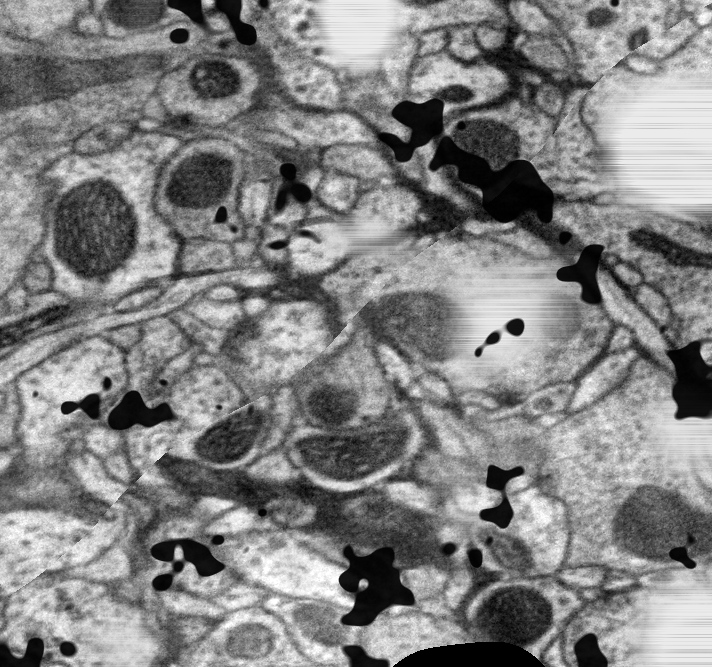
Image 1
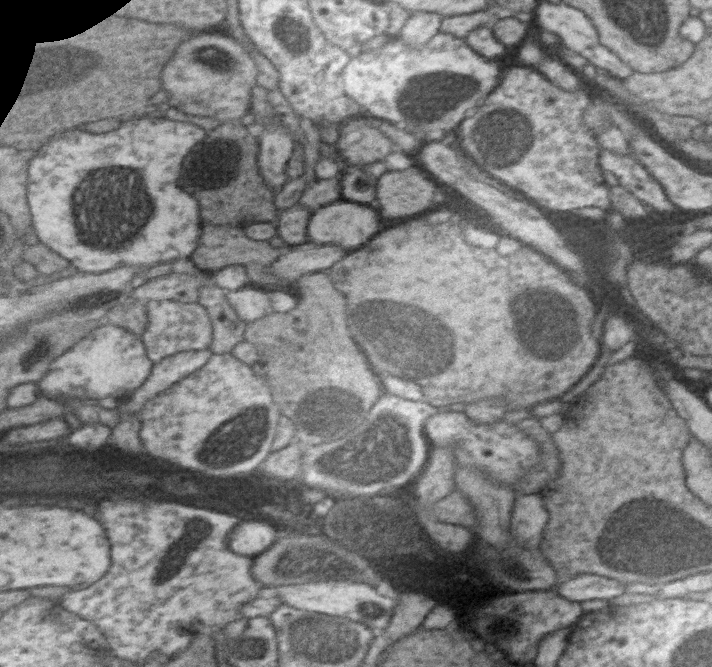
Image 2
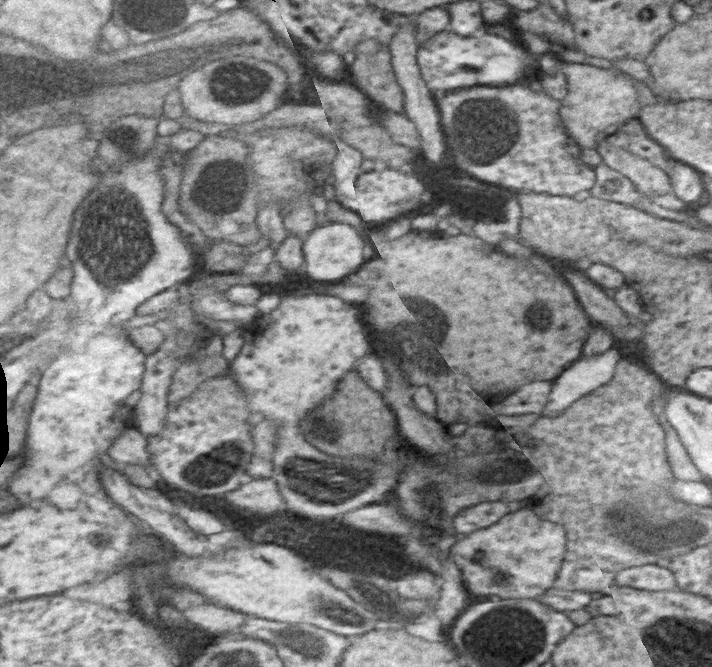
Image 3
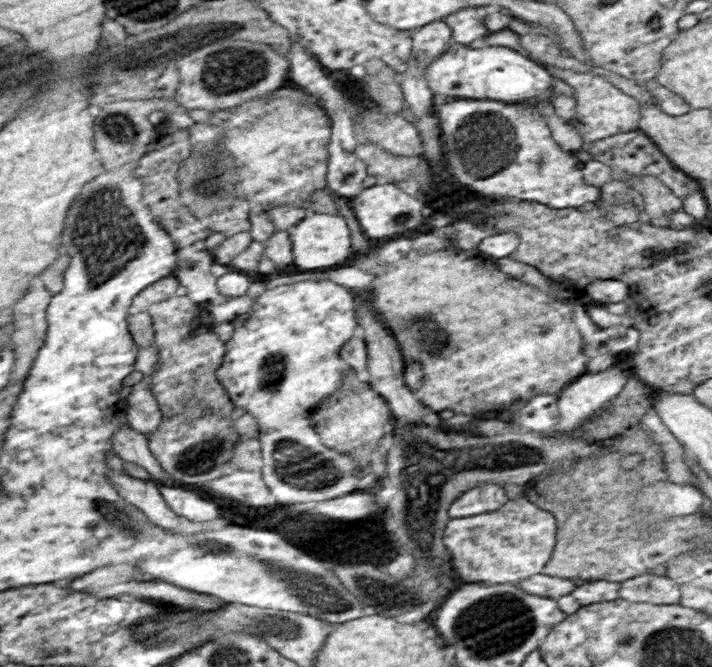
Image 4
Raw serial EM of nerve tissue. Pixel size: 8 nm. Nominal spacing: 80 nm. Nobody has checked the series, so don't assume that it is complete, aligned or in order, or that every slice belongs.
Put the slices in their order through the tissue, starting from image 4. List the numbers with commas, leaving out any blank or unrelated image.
4, 3, 1, 2

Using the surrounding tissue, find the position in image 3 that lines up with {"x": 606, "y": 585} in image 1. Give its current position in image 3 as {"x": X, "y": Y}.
{"x": 600, "y": 608}

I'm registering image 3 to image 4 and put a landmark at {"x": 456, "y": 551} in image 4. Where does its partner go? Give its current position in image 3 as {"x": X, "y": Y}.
{"x": 463, "y": 563}

